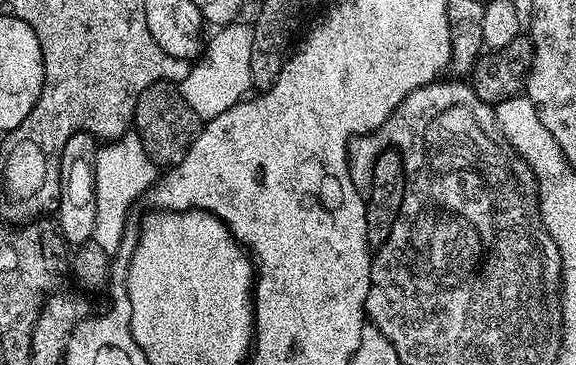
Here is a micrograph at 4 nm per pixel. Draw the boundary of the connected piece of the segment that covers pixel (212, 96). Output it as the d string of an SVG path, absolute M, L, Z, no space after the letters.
M242 24L221 26L211 41L209 38L204 54L191 64L188 75L180 82L184 103L188 103L203 122L211 121L216 115L224 115L224 111L237 105L251 92L254 31L249 24Z

